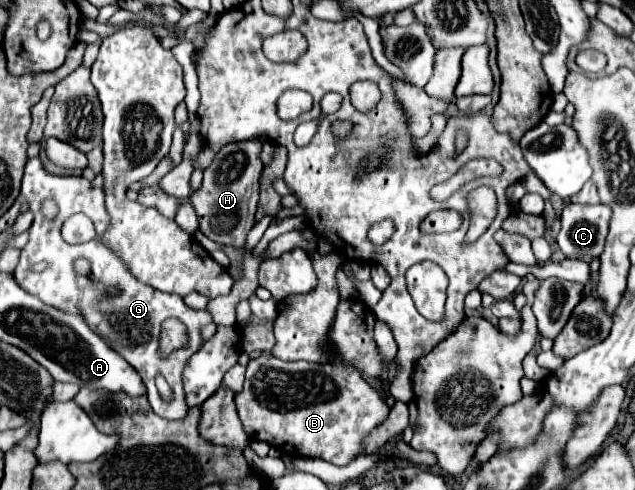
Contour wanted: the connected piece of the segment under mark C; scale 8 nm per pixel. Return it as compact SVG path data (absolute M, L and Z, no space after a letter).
M567 203L561 211L561 231L557 243L567 257L591 261L605 247L611 211L603 205L573 205Z

